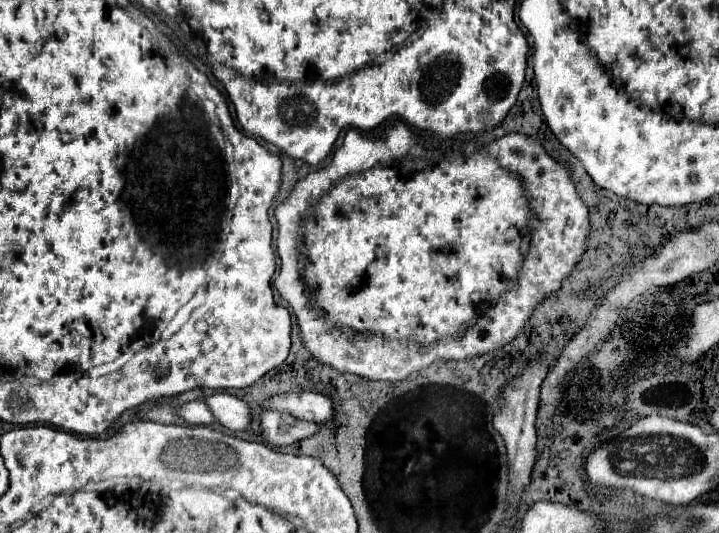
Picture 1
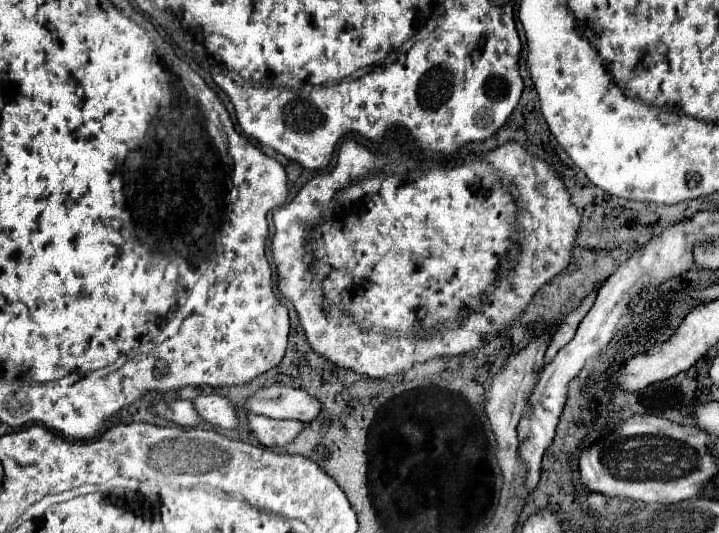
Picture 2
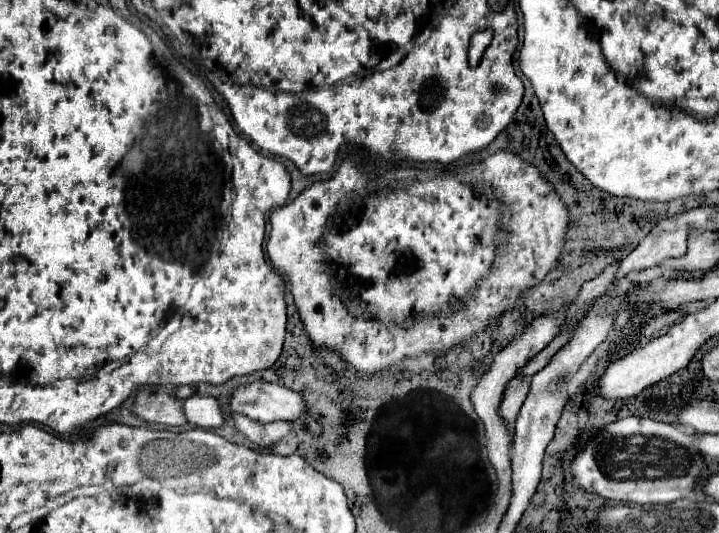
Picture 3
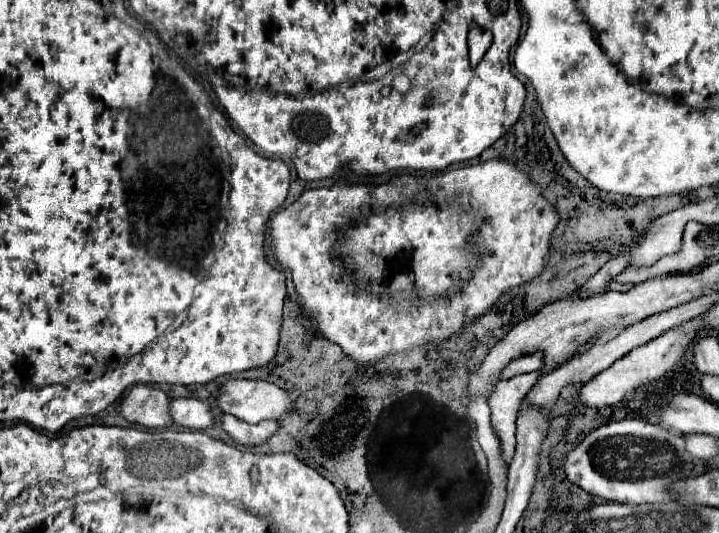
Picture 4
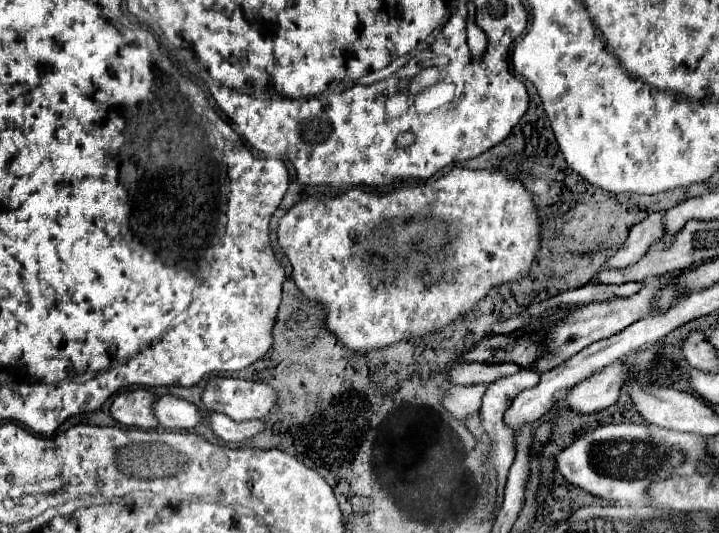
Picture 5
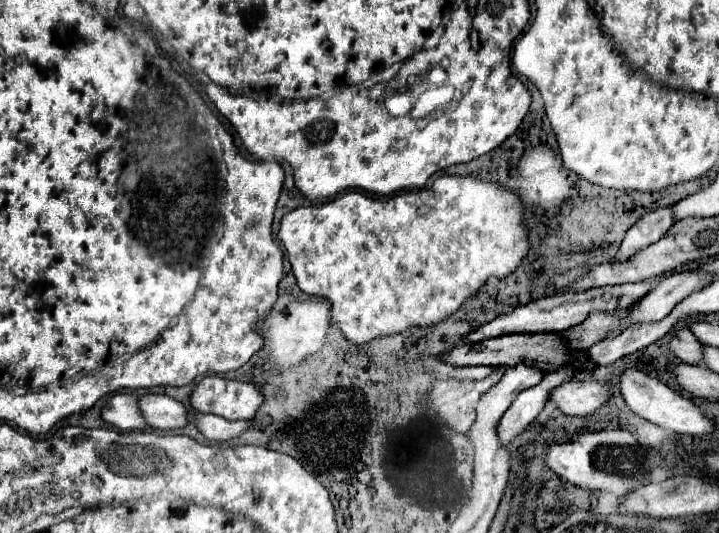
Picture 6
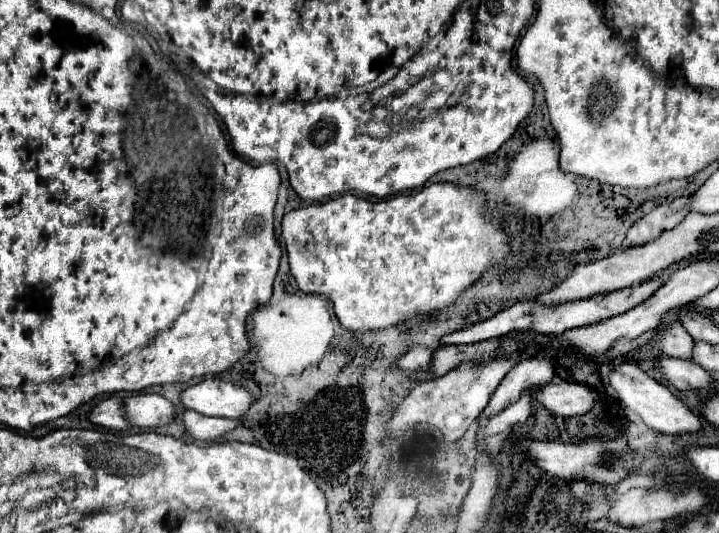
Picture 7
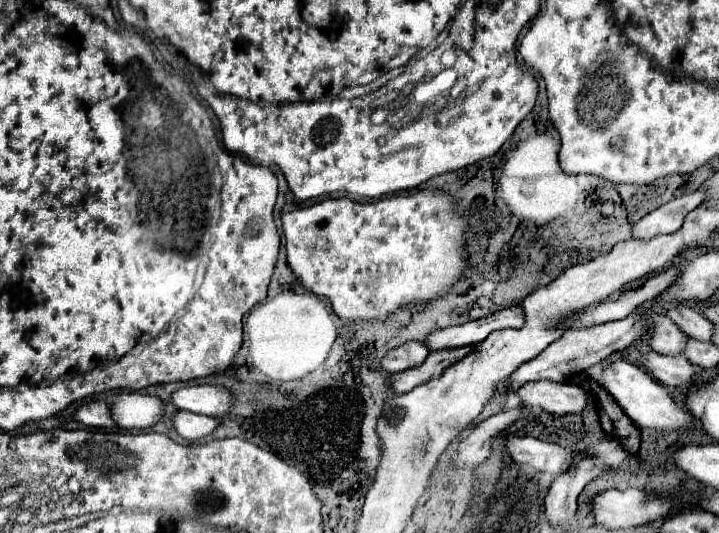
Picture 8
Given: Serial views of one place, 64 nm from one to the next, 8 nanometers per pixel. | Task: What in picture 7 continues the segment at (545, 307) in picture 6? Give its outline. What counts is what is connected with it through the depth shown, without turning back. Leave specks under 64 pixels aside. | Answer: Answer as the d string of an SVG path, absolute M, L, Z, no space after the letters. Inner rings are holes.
M650 278L646 282L640 282L632 288L622 288L614 294L604 294L604 296L598 296L598 298L588 298L586 302L570 302L566 306L538 306L534 302L518 302L510 308L504 308L500 310L498 314L494 314L492 318L488 320L482 320L482 322L476 322L472 326L466 326L466 328L460 328L456 332L450 332L446 336L440 338L440 344L470 344L470 342L484 342L484 340L490 340L490 338L498 338L498 336L504 336L512 330L538 330L540 334L552 334L552 336L558 336L562 334L564 330L570 330L570 328L580 328L580 326L590 326L594 322L602 322L602 320L608 320L612 316L618 316L618 314L624 314L628 310L632 310L634 306L638 306L640 302L644 302L646 298L650 298L660 286L664 284L664 278Z

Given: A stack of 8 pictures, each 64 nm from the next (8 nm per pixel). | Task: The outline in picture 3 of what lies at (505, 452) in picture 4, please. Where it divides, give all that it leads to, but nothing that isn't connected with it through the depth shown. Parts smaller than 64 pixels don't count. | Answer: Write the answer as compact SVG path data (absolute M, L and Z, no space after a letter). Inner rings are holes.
M518 376L518 378L510 380L502 392L502 402L500 402L498 414L504 420L510 434L514 434L514 422L516 422L516 416L520 412L522 402L528 396L528 392L530 392L530 376Z

